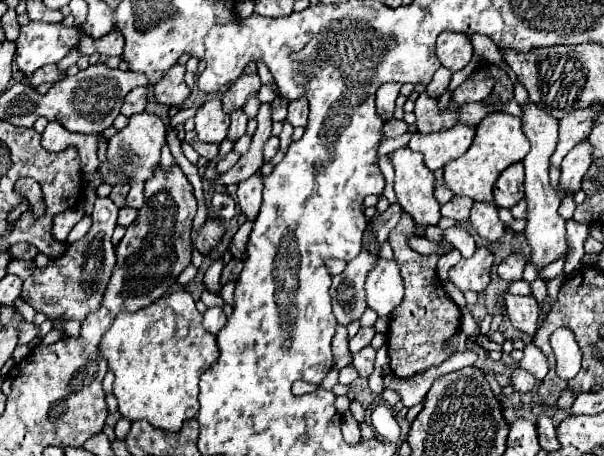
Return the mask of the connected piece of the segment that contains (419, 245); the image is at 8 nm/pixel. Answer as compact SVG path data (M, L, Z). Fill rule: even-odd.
M411 237L409 240L409 245L418 253L422 255L430 255L436 253L438 256L443 255L453 248L451 244L446 247L442 245L436 245L434 242L429 241L425 237Z

